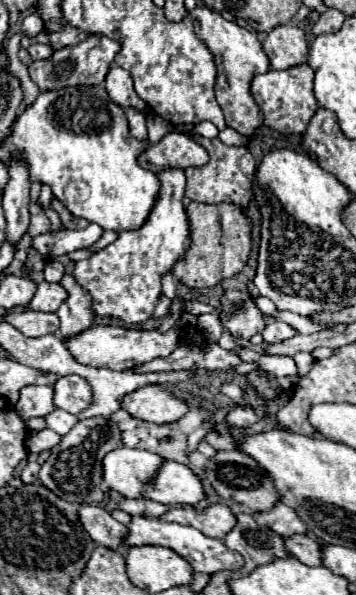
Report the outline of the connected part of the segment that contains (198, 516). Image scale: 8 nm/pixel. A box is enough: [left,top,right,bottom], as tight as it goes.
[160,504,236,538]

